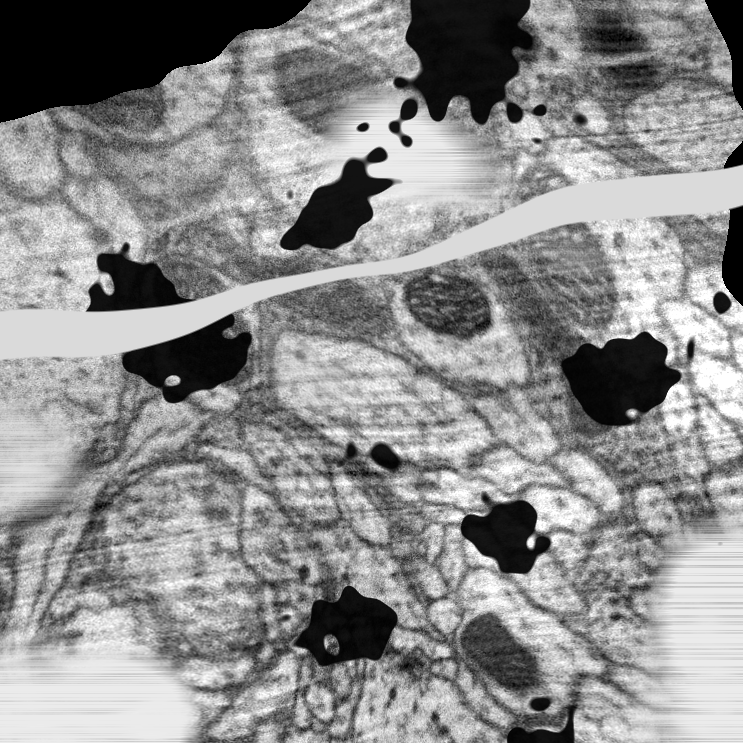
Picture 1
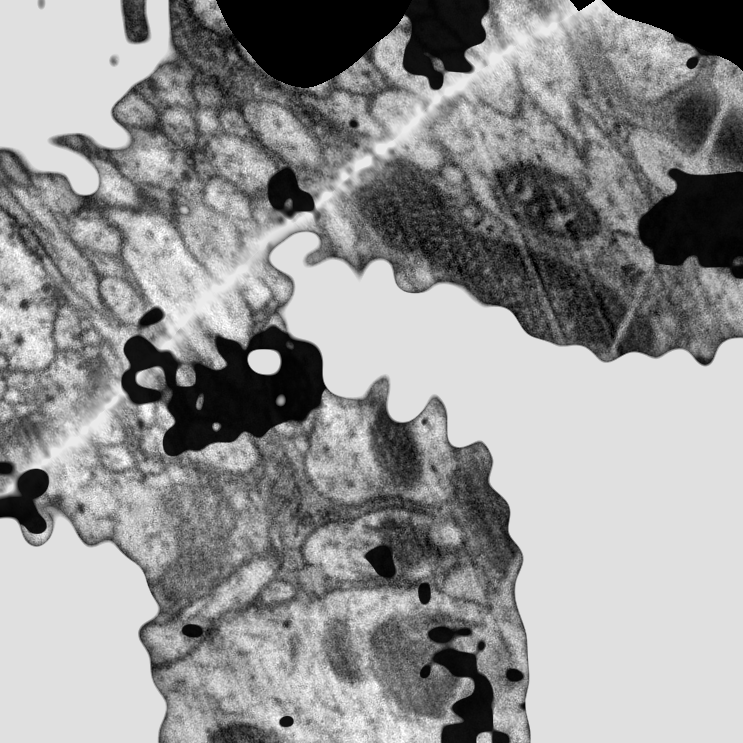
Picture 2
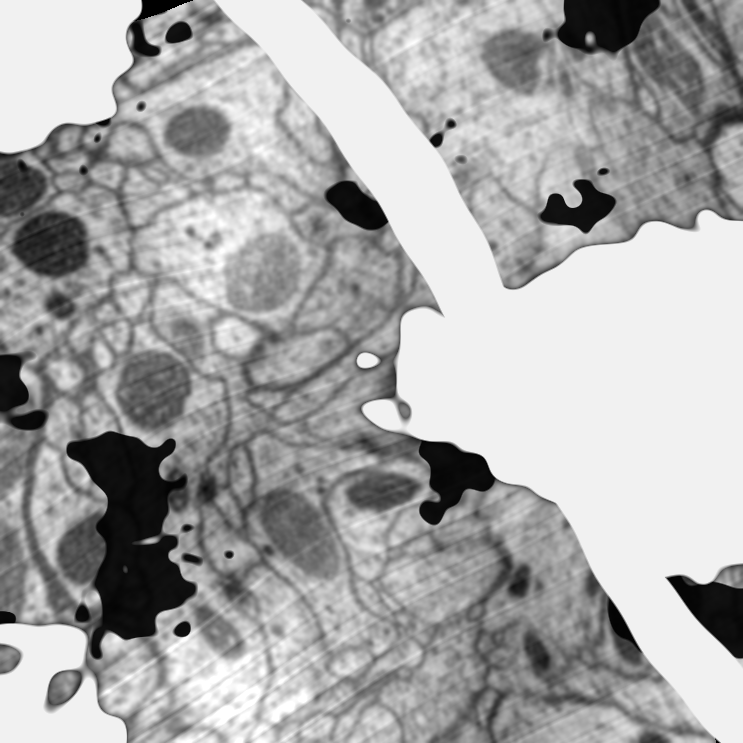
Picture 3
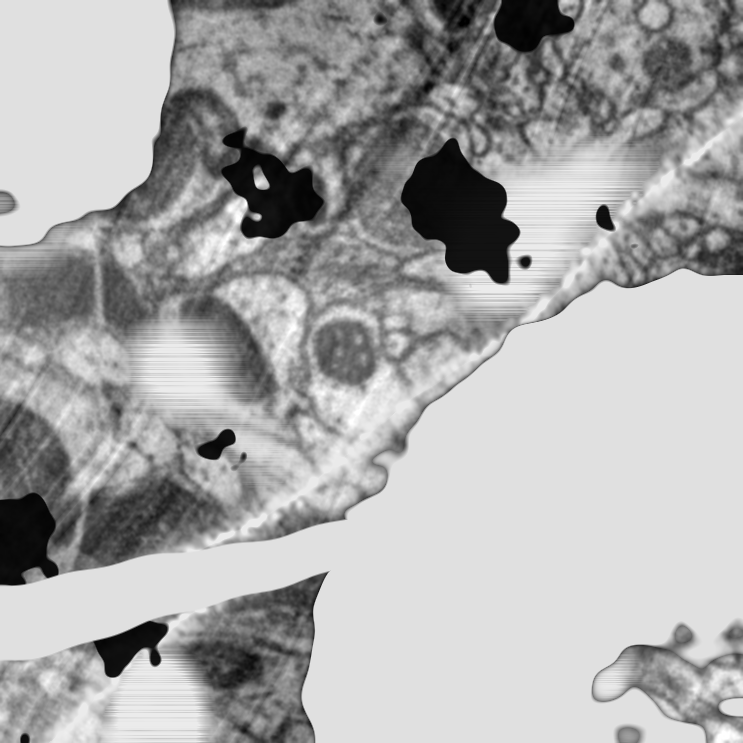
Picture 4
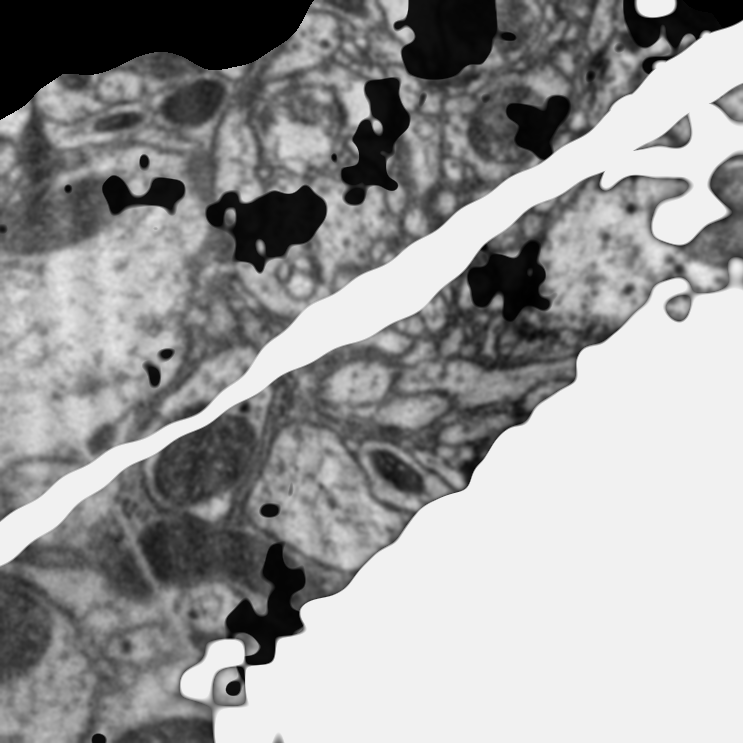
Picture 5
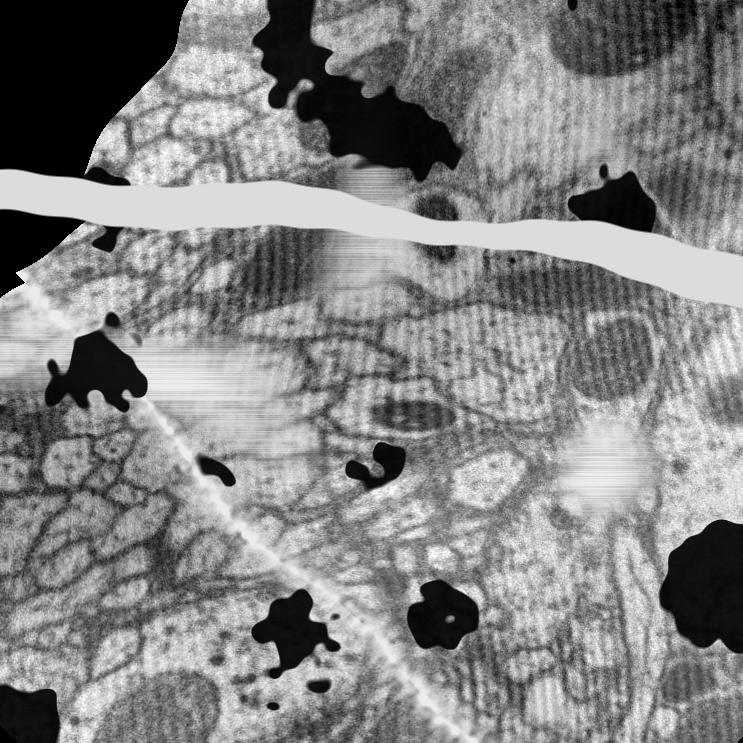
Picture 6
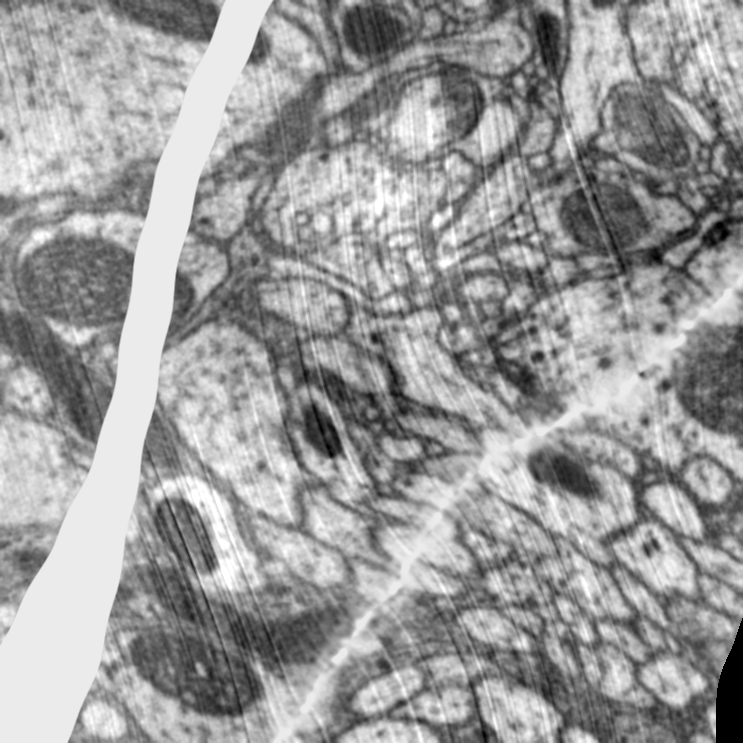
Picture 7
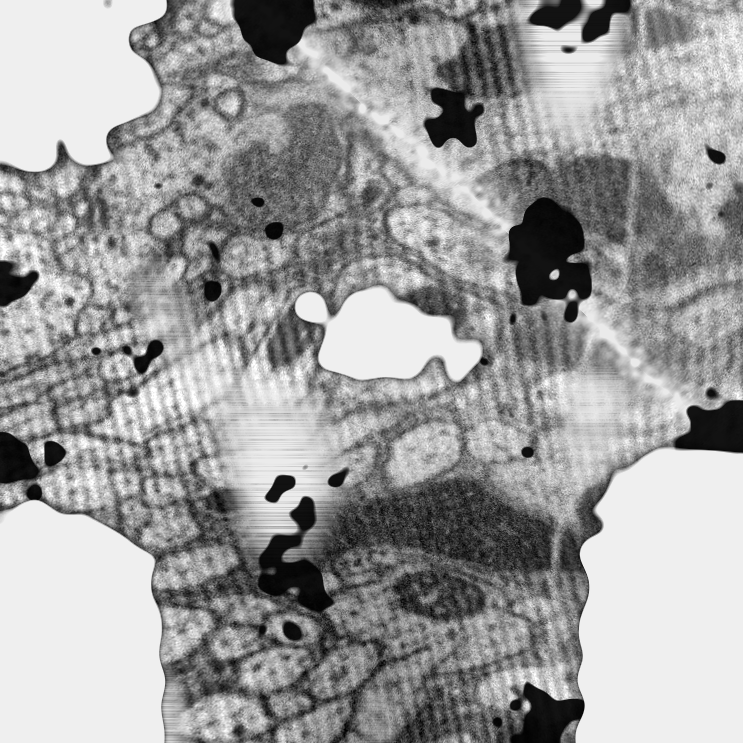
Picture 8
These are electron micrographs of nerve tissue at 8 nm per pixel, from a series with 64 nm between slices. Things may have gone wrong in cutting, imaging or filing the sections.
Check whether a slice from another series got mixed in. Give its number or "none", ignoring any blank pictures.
3

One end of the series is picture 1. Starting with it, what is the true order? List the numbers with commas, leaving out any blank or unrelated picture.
1, 7, 5, 6, 2, 8, 4

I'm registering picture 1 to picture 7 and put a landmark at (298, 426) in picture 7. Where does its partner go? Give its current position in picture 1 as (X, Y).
(406, 465)

